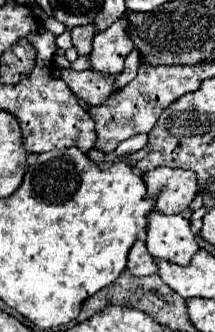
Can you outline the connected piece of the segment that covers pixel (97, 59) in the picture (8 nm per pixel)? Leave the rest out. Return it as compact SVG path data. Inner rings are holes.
M119 18L113 26L93 38L89 68L103 76L117 76L121 74L123 62L131 50L133 42L125 38L125 18Z

